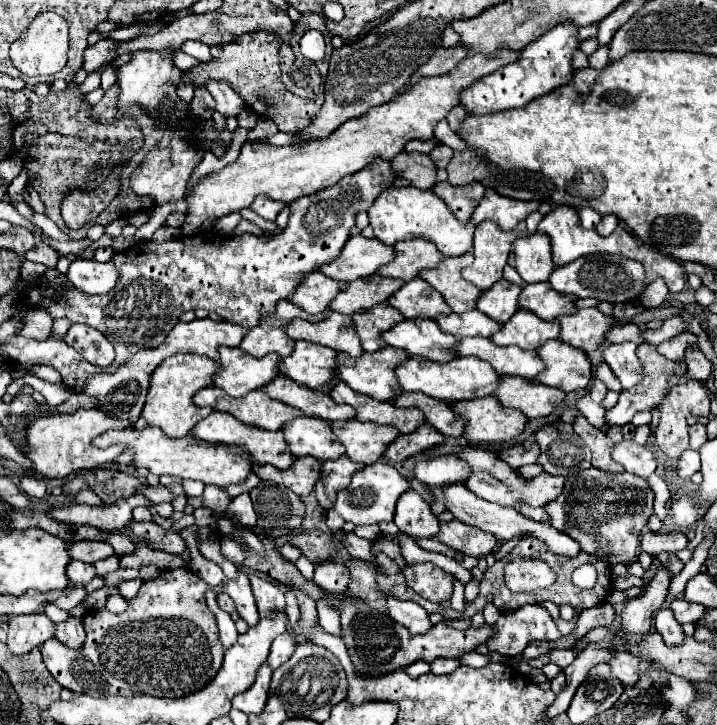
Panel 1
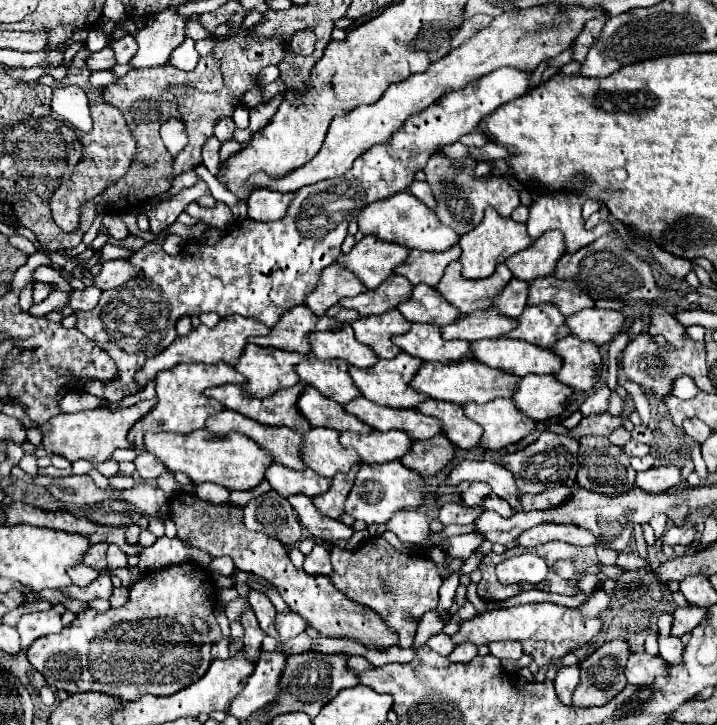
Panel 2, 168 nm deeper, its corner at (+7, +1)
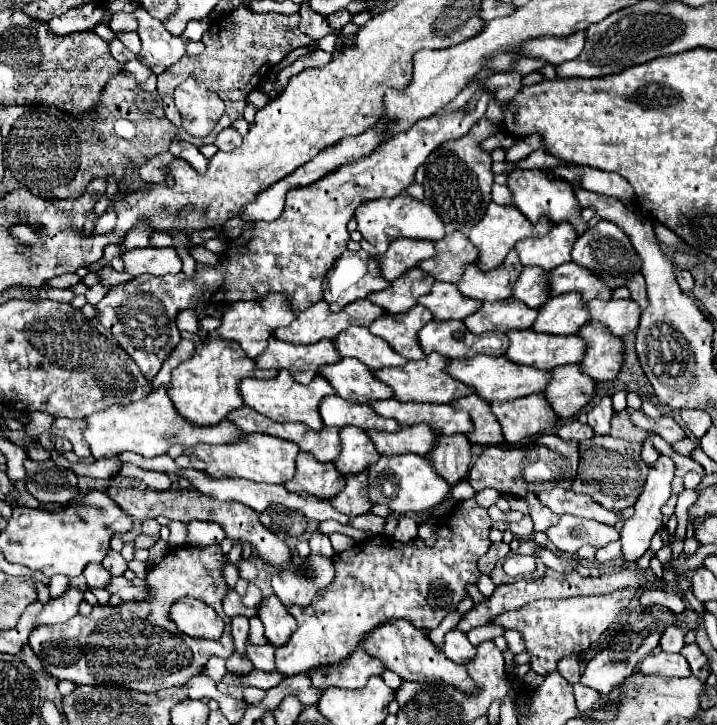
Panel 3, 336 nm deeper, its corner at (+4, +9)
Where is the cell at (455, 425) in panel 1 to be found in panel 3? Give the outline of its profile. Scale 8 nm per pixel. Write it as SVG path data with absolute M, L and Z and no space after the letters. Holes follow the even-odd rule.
M467 395L449 403L457 411L467 411L473 421L473 431L467 433L467 439L477 445L497 445L503 443L501 427L495 415L491 415L489 403L479 399L479 395Z

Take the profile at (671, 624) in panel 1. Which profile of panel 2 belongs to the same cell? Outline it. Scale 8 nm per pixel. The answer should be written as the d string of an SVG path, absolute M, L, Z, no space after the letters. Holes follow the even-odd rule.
M658 637L658 645L660 645L660 657L664 661L668 661L670 665L682 663L682 655L684 655L684 645L680 639L676 637Z

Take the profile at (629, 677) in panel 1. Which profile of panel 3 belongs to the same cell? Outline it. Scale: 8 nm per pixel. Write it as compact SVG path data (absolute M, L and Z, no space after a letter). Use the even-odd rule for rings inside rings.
M661 651L659 655L651 653L645 657L645 661L641 661L639 671L643 675L659 675L659 677L687 677L691 675L691 669L687 667L687 659L683 659L683 655L679 653L665 653Z

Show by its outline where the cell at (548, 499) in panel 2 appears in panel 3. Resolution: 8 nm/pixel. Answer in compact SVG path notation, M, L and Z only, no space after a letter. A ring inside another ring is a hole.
M553 487L551 491L543 491L537 497L543 505L547 505L557 515L569 513L569 515L577 515L577 517L583 517L583 519L593 519L593 521L607 523L607 525L617 523L617 513L607 511L605 507L599 507L599 503L595 503L589 495L575 493L573 489Z

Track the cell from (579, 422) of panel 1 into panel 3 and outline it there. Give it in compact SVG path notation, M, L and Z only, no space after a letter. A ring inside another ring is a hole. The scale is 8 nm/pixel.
M597 435L579 443L579 471L573 483L573 491L591 495L599 505L609 511L623 511L633 507L643 489L643 479L647 479L647 465L641 459L641 445L629 441L613 441L609 435Z

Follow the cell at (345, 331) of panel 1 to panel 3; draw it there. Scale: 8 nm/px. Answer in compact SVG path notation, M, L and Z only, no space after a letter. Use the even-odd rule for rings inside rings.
M347 327L347 331L335 337L333 345L341 357L355 357L369 369L397 367L407 361L395 353L385 339L371 335L367 327Z

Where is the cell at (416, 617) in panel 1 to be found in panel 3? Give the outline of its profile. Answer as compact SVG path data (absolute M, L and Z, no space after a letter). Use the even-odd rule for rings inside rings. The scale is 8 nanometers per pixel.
M451 629L449 633L445 633L441 651L445 651L445 655L457 663L465 663L471 655L475 655L475 647L469 643L467 635L459 629Z

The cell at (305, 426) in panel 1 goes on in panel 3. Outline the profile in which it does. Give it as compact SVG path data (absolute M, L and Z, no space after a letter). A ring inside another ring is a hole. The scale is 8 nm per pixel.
M341 427L341 453L333 461L335 469L341 475L349 473L361 473L371 463L379 459L379 453L375 451L371 439L367 439L367 433L359 427Z

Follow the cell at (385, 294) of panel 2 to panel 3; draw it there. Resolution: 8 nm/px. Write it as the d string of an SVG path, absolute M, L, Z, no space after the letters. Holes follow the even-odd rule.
M413 267L399 279L395 279L389 287L375 291L367 299L385 309L385 313L403 313L411 309L421 295L427 295L427 291L431 291L433 281L435 279L431 279L431 275L421 271L419 267Z

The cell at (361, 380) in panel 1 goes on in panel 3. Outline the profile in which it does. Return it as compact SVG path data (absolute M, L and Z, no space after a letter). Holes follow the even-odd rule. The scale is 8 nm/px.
M439 353L425 355L419 361L407 361L401 367L383 367L379 371L373 371L379 381L389 385L393 389L393 397L399 401L419 401L419 403L449 403L453 399L471 395L473 391L467 391L463 383L455 383L447 373L443 373L443 367L447 365L447 357Z

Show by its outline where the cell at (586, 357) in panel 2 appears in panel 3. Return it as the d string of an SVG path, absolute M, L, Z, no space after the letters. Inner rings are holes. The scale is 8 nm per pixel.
M587 323L579 329L577 337L581 337L587 345L585 355L579 363L581 371L593 381L609 381L615 379L619 367L623 363L623 343L619 337L611 335L607 327L599 323Z

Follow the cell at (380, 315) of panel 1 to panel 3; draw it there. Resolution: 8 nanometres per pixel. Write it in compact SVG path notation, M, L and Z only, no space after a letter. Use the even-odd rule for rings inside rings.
M415 305L405 313L385 313L379 319L375 319L367 329L373 335L379 335L387 343L391 343L391 347L395 347L395 351L405 359L423 359L425 353L421 351L415 335L423 327L423 323L431 319L431 311L427 311L421 305Z

